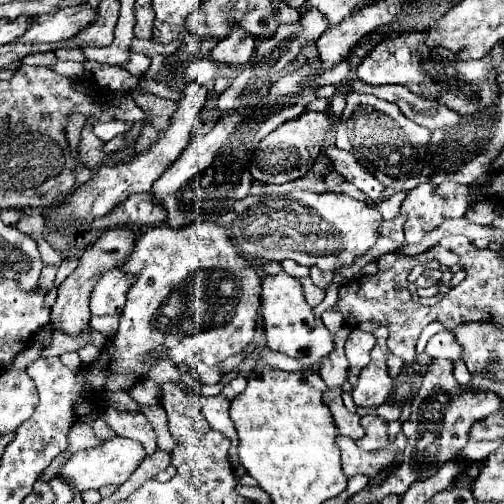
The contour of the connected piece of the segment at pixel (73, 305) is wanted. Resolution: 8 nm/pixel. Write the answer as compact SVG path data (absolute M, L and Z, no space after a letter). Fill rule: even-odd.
M113 228L111 232L103 232L101 238L83 252L75 272L71 276L67 276L67 280L57 290L57 302L51 308L51 318L53 318L55 330L63 330L69 336L77 336L89 326L89 318L91 318L89 296L93 292L95 280L99 280L99 276L103 276L103 272L119 268L119 264L123 264L123 260L127 260L127 252L131 252L131 244L135 244L135 240L137 240L137 234L133 232L133 228Z

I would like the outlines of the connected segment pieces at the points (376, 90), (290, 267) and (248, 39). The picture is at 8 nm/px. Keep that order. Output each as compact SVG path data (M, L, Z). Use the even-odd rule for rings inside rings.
M355 82L353 90L363 94L375 94L377 98L383 98L387 102L395 102L409 120L429 130L441 130L441 128L451 128L459 124L457 112L449 110L447 106L435 100L419 96L403 86L367 86L367 84Z
M291 259L281 262L283 270L295 278L302 278L309 275L309 267L303 266Z
M233 28L229 36L221 38L211 48L211 60L231 66L247 64L247 60L253 56L253 50L255 50L255 38L241 28Z

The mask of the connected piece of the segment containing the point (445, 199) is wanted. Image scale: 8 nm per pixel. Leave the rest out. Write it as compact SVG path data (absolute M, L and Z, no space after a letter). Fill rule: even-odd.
M423 182L423 184L419 184L411 192L407 192L407 196L403 200L403 206L401 206L401 214L407 218L405 224L403 224L405 242L407 244L419 242L427 232L437 228L445 218L461 218L461 216L465 216L467 208L473 202L475 200L469 198L467 186L463 186L463 184L457 184L457 182L443 182L443 184Z

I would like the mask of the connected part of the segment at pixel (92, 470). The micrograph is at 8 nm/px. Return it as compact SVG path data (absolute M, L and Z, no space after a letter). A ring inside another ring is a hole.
M115 436L99 444L99 448L89 448L71 456L63 468L63 476L69 478L79 490L89 490L89 488L99 490L101 486L109 486L109 484L121 486L135 472L135 468L143 462L145 456L147 452L143 452L143 446L139 442Z

